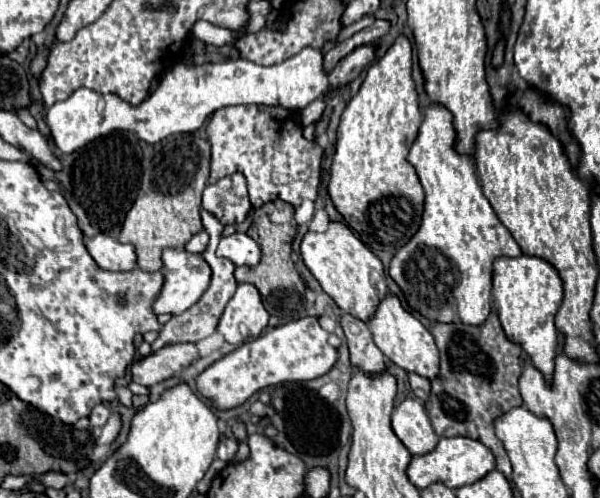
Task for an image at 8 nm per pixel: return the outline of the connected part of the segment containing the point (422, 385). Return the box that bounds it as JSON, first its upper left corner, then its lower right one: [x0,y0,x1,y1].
[409,374,431,402]

